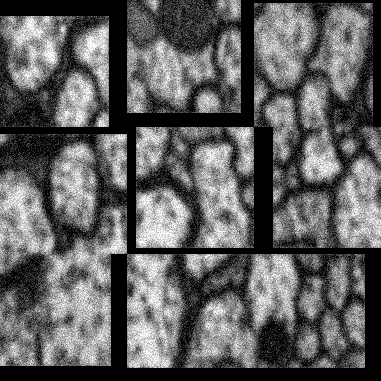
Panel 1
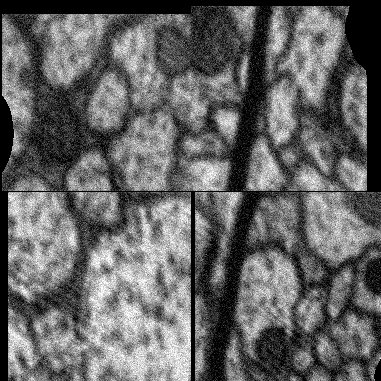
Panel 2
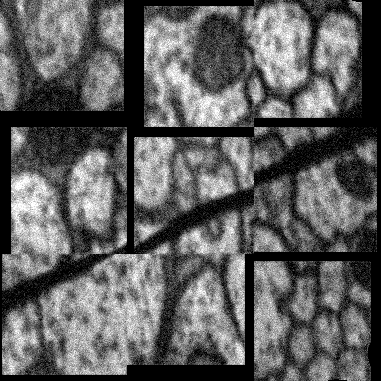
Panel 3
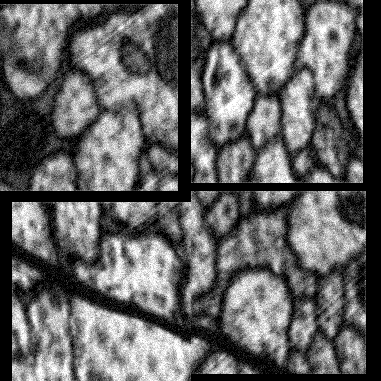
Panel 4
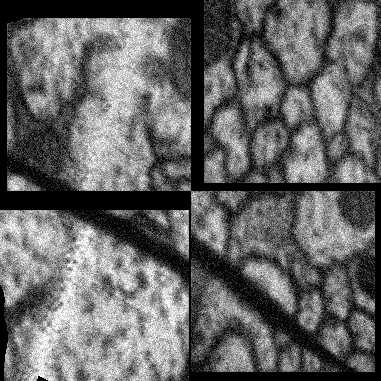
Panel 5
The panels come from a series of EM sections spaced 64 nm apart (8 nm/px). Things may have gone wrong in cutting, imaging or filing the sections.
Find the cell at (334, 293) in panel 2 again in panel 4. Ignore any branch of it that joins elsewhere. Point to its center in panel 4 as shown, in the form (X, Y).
(331, 289)

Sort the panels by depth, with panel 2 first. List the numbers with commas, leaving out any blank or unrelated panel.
2, 1, 4, 5, 3

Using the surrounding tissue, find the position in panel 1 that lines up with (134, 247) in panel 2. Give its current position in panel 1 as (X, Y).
(105, 250)

